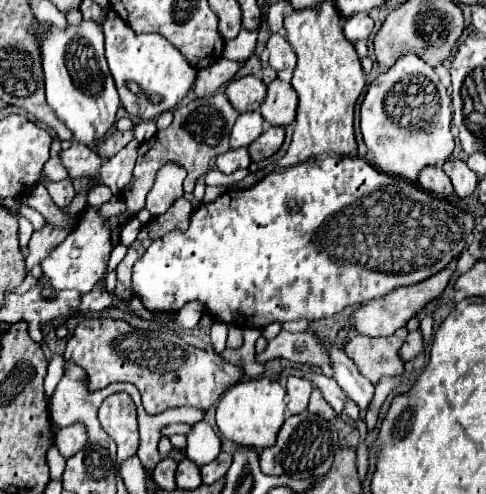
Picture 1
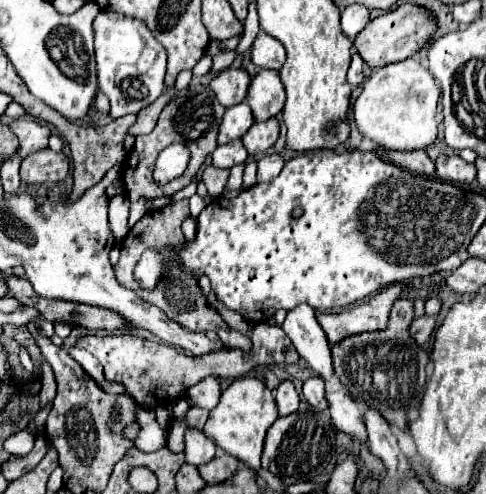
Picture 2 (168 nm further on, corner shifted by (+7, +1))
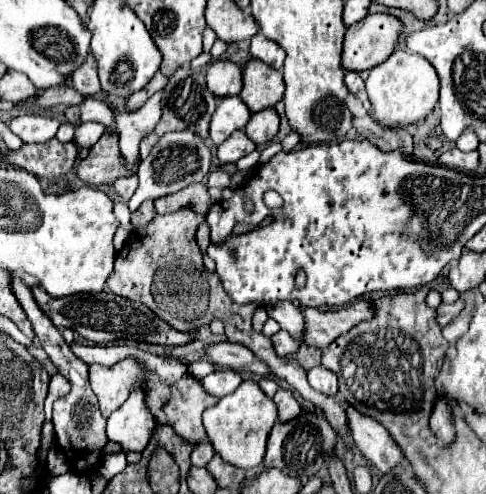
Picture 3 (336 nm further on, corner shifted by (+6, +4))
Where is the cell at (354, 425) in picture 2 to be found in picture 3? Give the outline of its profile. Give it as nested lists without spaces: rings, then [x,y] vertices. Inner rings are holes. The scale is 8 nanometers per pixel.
[[[351,405],[347,407],[347,429],[365,459],[369,459],[381,473],[387,473],[393,469],[393,465],[403,465],[403,453],[399,445],[389,437],[387,429]]]

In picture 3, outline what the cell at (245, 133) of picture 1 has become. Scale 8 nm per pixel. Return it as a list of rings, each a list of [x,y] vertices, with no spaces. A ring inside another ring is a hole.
[[[223,97],[217,103],[217,109],[213,113],[211,125],[209,125],[209,137],[215,145],[223,143],[233,131],[243,129],[249,123],[251,111],[241,101],[241,97]]]

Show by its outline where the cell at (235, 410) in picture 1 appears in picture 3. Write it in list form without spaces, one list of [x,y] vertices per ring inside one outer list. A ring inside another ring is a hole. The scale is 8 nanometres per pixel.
[[[245,379],[233,393],[225,395],[215,407],[203,413],[203,425],[213,449],[225,461],[241,469],[251,469],[263,463],[267,437],[275,421],[277,421],[277,407],[273,399],[267,397],[261,391],[261,387],[251,379]]]

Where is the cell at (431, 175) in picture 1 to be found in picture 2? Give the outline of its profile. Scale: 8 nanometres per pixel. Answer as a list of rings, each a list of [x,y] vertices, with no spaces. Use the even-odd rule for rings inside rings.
[[[416,150],[416,152],[386,152],[388,160],[404,166],[410,172],[416,174],[426,174],[426,176],[434,176],[434,162],[428,158],[428,154],[424,150]]]

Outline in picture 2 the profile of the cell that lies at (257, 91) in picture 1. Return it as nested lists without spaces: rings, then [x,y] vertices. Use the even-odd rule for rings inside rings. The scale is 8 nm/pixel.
[[[226,68],[214,76],[210,88],[214,90],[218,102],[222,106],[234,106],[246,100],[246,92],[250,86],[250,76],[244,68]]]

